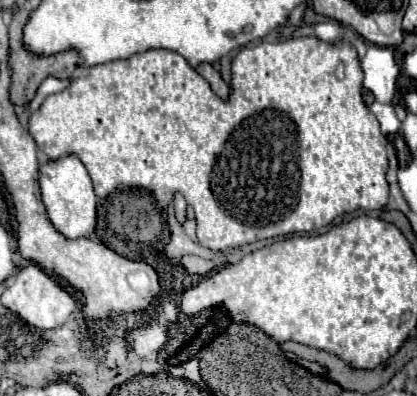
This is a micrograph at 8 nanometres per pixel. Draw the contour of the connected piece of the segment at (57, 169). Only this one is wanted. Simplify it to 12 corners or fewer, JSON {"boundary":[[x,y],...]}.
{"boundary":[[74,153],[42,159],[48,219],[68,239],[92,235],[96,193]]}

